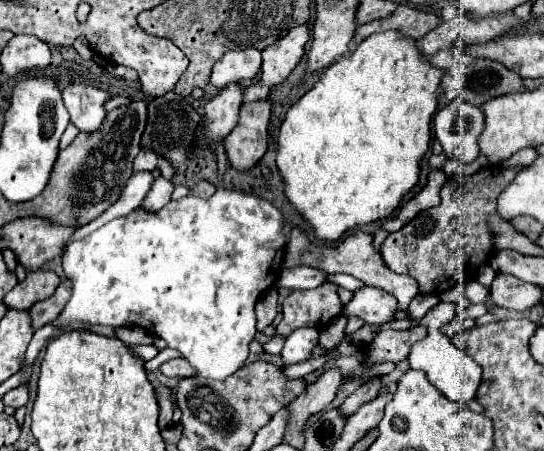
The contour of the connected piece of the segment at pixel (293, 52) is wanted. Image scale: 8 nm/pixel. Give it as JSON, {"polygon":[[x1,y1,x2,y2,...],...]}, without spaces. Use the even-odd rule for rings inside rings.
{"polygon":[[296,26,290,28,288,34,262,50,262,78,260,82,252,84,242,92,242,102,254,102,254,100,266,100,272,86,280,84,292,68,300,62,304,56,304,46,308,42,308,26]]}

